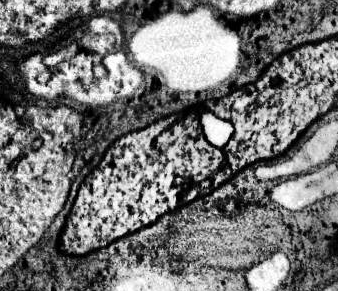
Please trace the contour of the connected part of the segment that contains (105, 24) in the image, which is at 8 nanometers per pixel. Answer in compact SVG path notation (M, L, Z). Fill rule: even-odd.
M93 16L89 20L89 30L93 34L103 34L103 32L111 32L117 40L115 40L115 52L101 58L96 54L91 54L82 50L78 53L73 60L66 60L57 69L53 69L53 76L48 82L43 82L41 76L45 72L45 66L43 66L43 56L41 54L35 54L27 60L21 60L17 66L19 74L23 76L25 80L25 88L39 100L53 101L53 100L69 100L73 102L75 106L81 106L81 108L90 108L90 110L97 111L107 104L111 104L113 100L119 100L119 98L129 98L141 84L143 84L143 72L139 72L133 64L127 62L125 58L125 52L123 52L123 30L121 26L111 20L109 16ZM103 62L105 70L107 70L107 76L101 76L97 80L97 76L94 77L93 67L94 63Z

